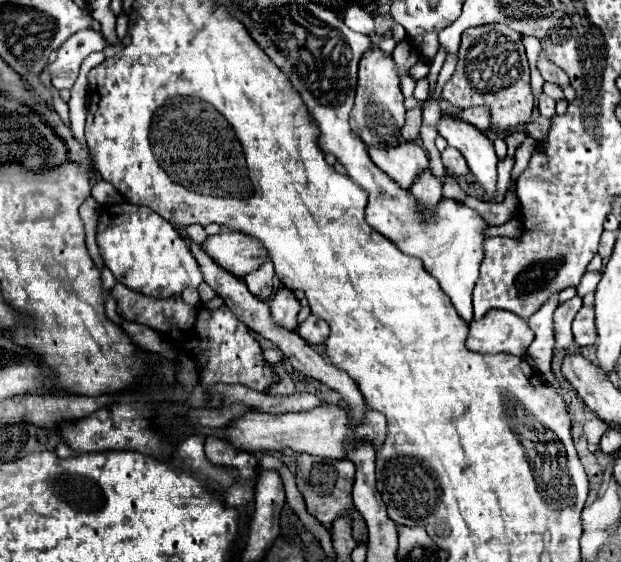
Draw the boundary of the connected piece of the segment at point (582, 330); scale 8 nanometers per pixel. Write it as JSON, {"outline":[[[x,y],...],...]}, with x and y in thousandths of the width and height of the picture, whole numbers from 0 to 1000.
{"outline":[[[939,544],[923,569],[923,598],[932,616],[955,616],[961,605],[958,552],[955,544]]]}

